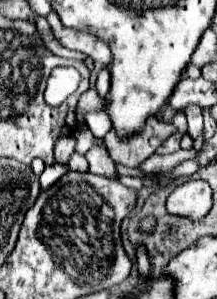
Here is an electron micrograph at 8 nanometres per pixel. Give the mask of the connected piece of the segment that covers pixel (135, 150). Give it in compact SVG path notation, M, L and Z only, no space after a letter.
M154 116L146 120L142 134L134 134L134 138L118 138L118 134L110 130L104 138L104 144L114 162L138 168L172 134L176 134L174 124L164 124Z

